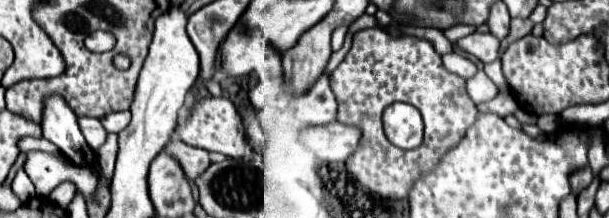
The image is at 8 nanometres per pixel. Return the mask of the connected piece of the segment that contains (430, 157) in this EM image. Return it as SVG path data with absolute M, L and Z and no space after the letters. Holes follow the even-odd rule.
M365 29L353 37L353 45L351 45L347 57L331 73L331 91L335 93L335 99L339 105L337 121L343 125L355 125L357 129L361 129L359 149L355 149L355 153L345 161L347 171L365 189L369 189L381 197L387 197L387 199L409 197L411 185L415 185L415 177L429 173L439 163L439 157L443 157L443 153L447 153L447 149L453 149L463 139L463 133L475 123L475 117L477 117L477 105L467 95L465 81L461 77L449 73L443 67L441 55L433 49L431 41L419 39L413 35L393 37L393 35L385 33L383 29ZM397 101L417 107L419 113L423 115L425 139L423 139L423 145L419 145L417 149L399 149L383 133L381 115L383 115L385 107L389 107L391 103L397 103Z

